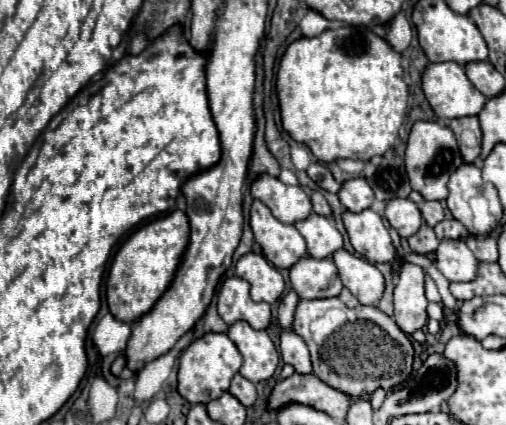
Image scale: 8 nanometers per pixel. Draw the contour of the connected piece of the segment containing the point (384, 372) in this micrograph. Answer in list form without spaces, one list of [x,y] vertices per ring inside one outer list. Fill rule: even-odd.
[[[338,297],[330,299],[302,299],[296,307],[294,315],[294,331],[306,341],[312,357],[314,373],[328,385],[352,395],[352,399],[358,397],[372,397],[374,389],[380,385],[384,389],[394,387],[410,373],[410,365],[414,359],[414,349],[410,343],[410,337],[404,335],[396,323],[378,311],[376,307],[358,305],[354,309],[346,307]],[[328,311],[336,311],[336,323],[334,331],[330,335],[322,335],[320,343],[316,343],[312,335],[312,323],[316,319],[322,319]],[[338,331],[338,343],[328,343],[328,339]]]

